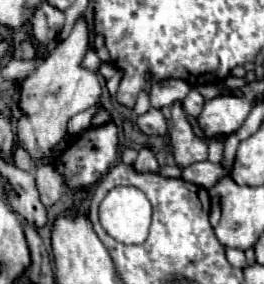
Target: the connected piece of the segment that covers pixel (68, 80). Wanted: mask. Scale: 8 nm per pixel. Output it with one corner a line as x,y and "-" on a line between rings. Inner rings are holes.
79,19
69,37
49,51
47,59
35,69
35,73
19,81
19,109
23,115
17,121
17,143
31,155
33,161
47,159
53,163
61,155
57,145
67,135
69,119
99,101
101,85
97,73
81,67
81,55
89,49
89,31
89,23

